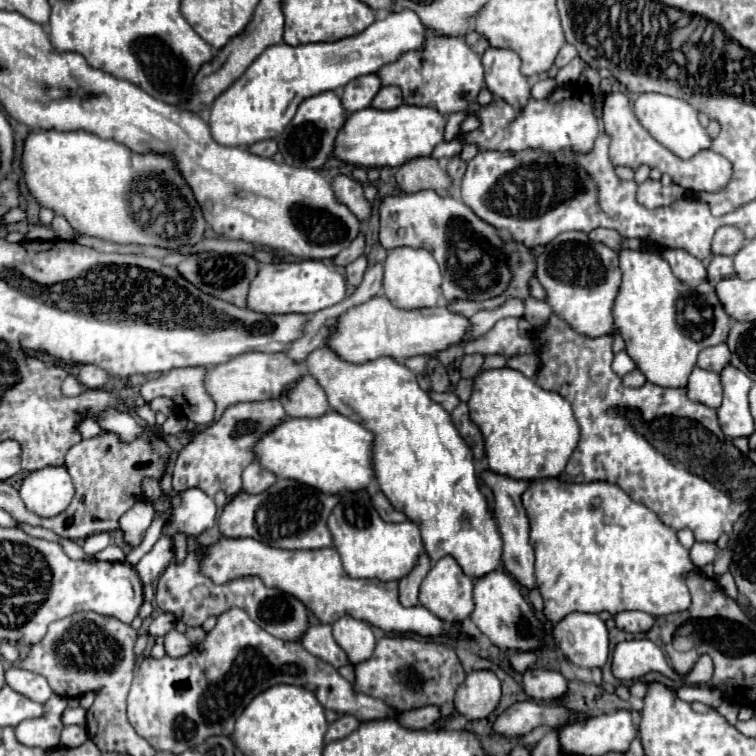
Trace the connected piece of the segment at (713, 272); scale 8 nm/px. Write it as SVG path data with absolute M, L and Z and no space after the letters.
M718 254L718 256L712 258L712 262L708 266L708 280L710 282L718 282L718 280L728 278L732 274L734 274L734 262L732 262L730 256Z

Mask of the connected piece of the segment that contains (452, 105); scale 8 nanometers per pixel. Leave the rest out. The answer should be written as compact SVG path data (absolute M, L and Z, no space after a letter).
M428 36L428 48L424 52L408 52L396 64L380 68L378 72L384 86L400 86L404 94L404 104L430 106L444 116L460 110L468 110L476 102L478 92L484 88L482 60L470 50L464 36Z

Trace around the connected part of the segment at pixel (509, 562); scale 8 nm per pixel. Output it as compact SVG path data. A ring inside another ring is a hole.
M484 472L482 478L492 488L494 498L496 498L494 514L496 514L496 522L498 522L498 528L500 528L500 534L504 540L504 570L514 578L516 584L520 584L526 592L530 592L530 590L538 588L538 584L536 584L536 576L534 576L534 548L528 540L528 518L526 518L526 512L520 502L520 496L522 496L524 488L528 488L528 482L512 480L508 476L500 476L494 472Z

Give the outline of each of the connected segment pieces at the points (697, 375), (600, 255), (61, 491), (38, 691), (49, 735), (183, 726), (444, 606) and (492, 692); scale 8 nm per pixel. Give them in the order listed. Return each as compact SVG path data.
M694 368L686 390L688 390L688 396L692 396L692 400L700 400L710 408L720 408L722 404L722 380L720 380L720 374L716 372Z
M564 232L538 256L536 278L548 294L546 302L552 312L566 320L578 334L598 338L616 332L612 308L622 284L622 270L618 266L618 254L612 248L590 242L584 232Z
M64 466L42 468L24 478L20 498L30 512L42 518L54 518L70 506L74 498L74 484Z
M10 666L6 670L6 684L12 690L28 696L34 702L44 704L52 696L52 688L44 680L44 676L30 672L30 670L24 670L24 668L18 668L18 666Z
M52 696L46 702L46 716L24 720L16 726L16 740L24 746L38 746L42 750L56 748L60 744L62 722L60 716L68 706L68 698Z
M232 608L218 616L214 630L210 630L204 642L194 646L188 656L184 658L164 656L160 660L148 656L136 666L132 688L128 692L128 722L132 724L138 736L148 740L152 748L180 754L188 748L198 746L208 736L230 736L240 712L250 704L252 698L268 690L272 684L296 684L296 686L308 688L310 692L314 692L314 696L326 710L334 710L340 714L352 714L358 720L376 720L376 718L396 716L396 712L388 712L388 708L384 708L382 700L354 692L352 684L344 680L336 668L312 656L310 652L306 652L300 642L288 642L288 640L274 638L272 634L264 632L264 628L254 624L244 610Z
M444 556L432 566L432 572L428 572L428 576L424 578L424 584L420 586L420 604L426 610L430 610L434 616L438 616L442 622L458 624L458 622L464 622L466 618L470 618L470 614L474 610L472 588L474 588L472 578L468 578L462 572L458 562L452 556Z
M478 670L466 676L456 690L454 706L466 720L488 718L500 702L500 682L494 672Z

